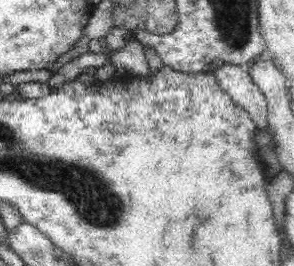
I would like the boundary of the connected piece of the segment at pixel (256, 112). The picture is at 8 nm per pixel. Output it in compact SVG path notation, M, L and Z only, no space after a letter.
M223 64L213 70L213 73L220 88L251 115L258 128L272 134L264 94L255 85L250 71L243 66Z

